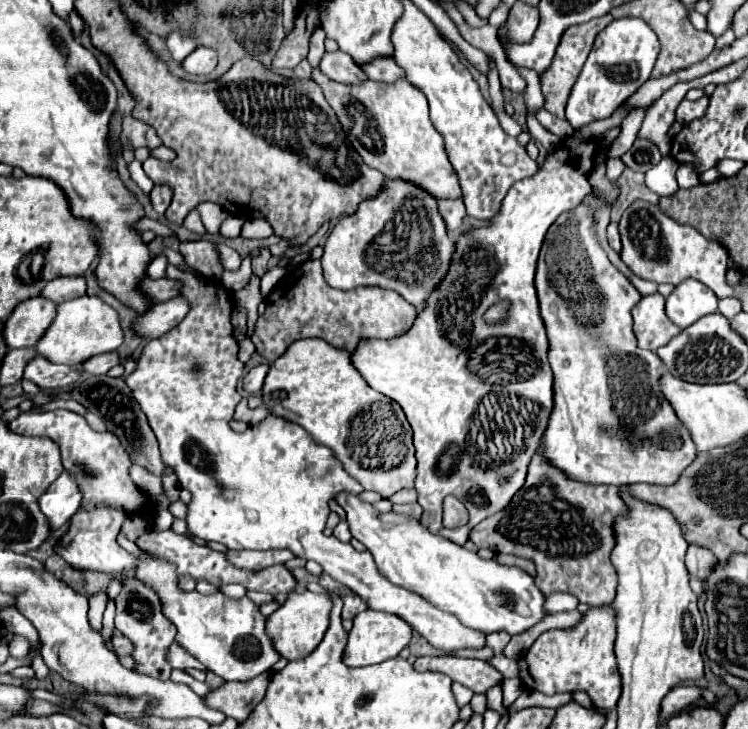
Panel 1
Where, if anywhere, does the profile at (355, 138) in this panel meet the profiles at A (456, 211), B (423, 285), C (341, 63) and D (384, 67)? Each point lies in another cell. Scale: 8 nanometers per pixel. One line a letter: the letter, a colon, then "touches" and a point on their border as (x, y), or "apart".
A: touches (449, 200)
B: touches (414, 185)
C: touches (341, 82)
D: touches (385, 82)

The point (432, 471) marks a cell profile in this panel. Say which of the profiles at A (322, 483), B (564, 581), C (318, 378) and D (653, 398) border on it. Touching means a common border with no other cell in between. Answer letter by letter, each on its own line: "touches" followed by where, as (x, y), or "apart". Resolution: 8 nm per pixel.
A: apart
B: touches (504, 507)
C: touches (401, 409)
D: touches (541, 316)

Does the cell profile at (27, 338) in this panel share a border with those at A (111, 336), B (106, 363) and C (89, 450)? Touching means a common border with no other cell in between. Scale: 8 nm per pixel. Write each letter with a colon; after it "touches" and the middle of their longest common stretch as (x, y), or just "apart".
A: touches (49, 326)
B: apart
C: apart

